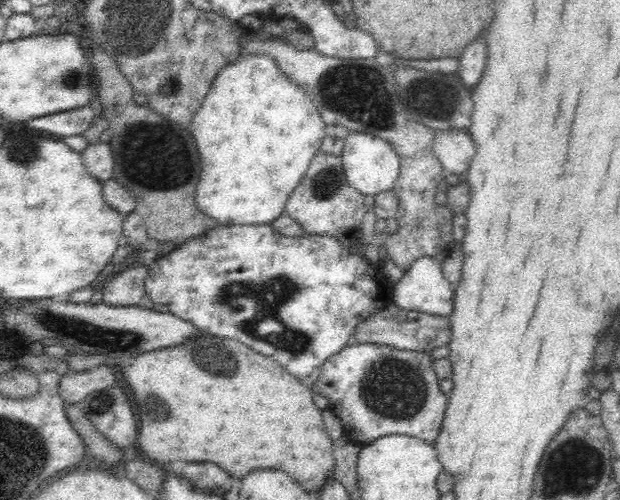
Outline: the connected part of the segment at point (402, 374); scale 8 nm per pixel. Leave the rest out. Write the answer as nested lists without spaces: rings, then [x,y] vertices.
[[[353,343],[321,366],[321,374],[310,386],[310,391],[323,407],[339,418],[344,436],[353,442],[366,444],[381,436],[401,434],[432,444],[441,430],[447,395],[439,390],[438,378],[435,377],[431,362],[433,360],[424,356],[423,351],[401,350],[383,344]]]

